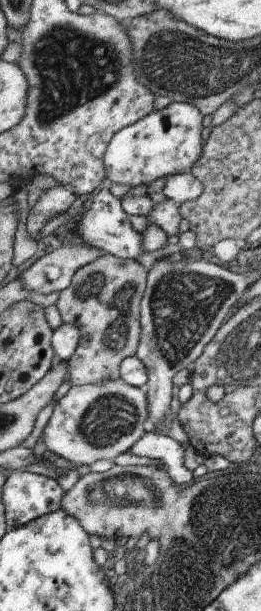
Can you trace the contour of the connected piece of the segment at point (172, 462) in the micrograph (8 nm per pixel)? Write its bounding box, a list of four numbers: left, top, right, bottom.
[121,431,194,487]

